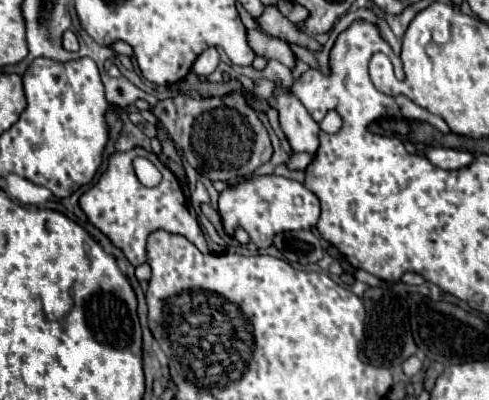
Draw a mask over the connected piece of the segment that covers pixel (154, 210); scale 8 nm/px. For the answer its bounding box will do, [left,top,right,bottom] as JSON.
[79,147,209,267]

